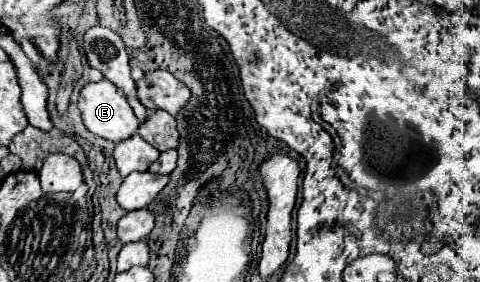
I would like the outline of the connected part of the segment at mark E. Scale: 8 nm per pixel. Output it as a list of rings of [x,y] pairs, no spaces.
[[[109,80],[87,84],[79,96],[79,110],[83,124],[93,134],[111,142],[121,142],[139,128],[139,120],[127,98]]]

